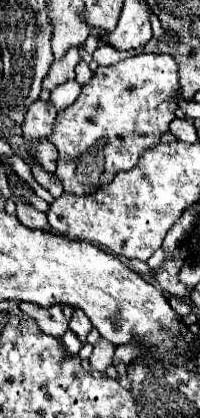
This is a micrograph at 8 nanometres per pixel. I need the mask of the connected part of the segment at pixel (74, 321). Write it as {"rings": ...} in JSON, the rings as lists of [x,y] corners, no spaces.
{"rings":[[[73,310],[73,316],[71,316],[71,324],[69,324],[69,330],[73,330],[79,340],[85,344],[85,336],[89,334],[89,330],[93,328],[93,324],[89,322],[89,318],[85,318],[85,312],[83,310]]]}

